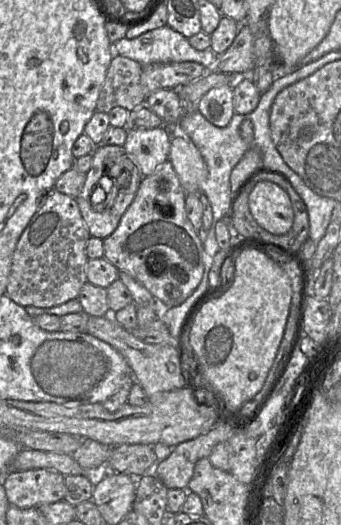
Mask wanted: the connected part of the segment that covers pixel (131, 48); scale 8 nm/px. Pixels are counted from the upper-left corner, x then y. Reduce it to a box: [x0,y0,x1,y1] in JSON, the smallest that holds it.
[113,25,218,72]

